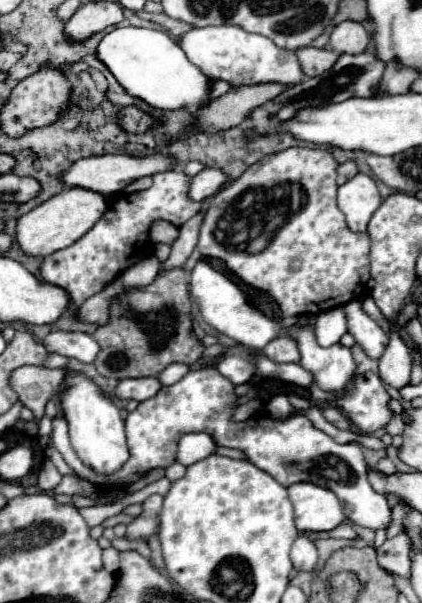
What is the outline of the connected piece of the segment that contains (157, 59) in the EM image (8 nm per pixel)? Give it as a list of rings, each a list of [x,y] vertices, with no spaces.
[[[117,27],[103,37],[97,53],[99,59],[111,69],[115,79],[123,85],[123,89],[129,95],[143,99],[151,107],[167,111],[181,107],[195,109],[209,103],[211,79],[191,65],[183,49],[163,31]]]

